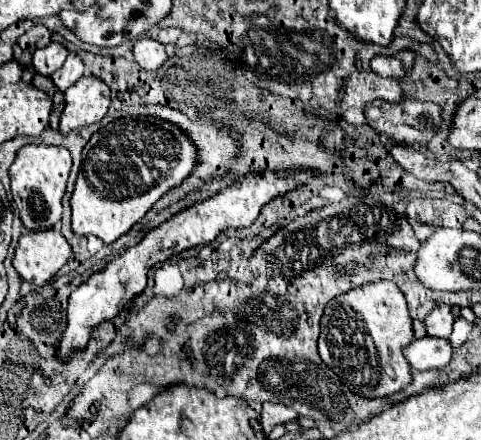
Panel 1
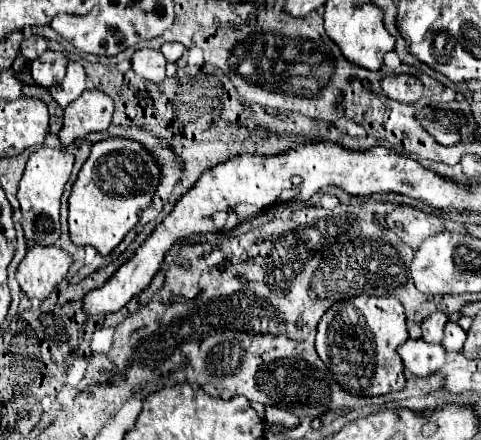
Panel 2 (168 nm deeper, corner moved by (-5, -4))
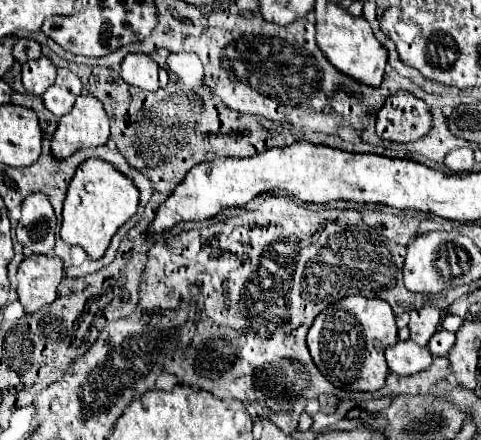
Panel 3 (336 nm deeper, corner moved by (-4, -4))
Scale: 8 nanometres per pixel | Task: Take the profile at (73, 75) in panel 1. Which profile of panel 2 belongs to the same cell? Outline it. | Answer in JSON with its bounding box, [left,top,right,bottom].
[50,62,86,108]

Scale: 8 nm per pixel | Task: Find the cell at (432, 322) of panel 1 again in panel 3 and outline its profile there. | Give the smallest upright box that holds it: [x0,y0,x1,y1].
[409,304,441,346]

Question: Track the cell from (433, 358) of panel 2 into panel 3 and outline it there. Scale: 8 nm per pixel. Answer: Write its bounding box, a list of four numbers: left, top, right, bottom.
[385,340,431,374]

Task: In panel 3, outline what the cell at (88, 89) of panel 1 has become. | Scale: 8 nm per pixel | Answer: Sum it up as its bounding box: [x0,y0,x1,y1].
[51,94,109,160]

